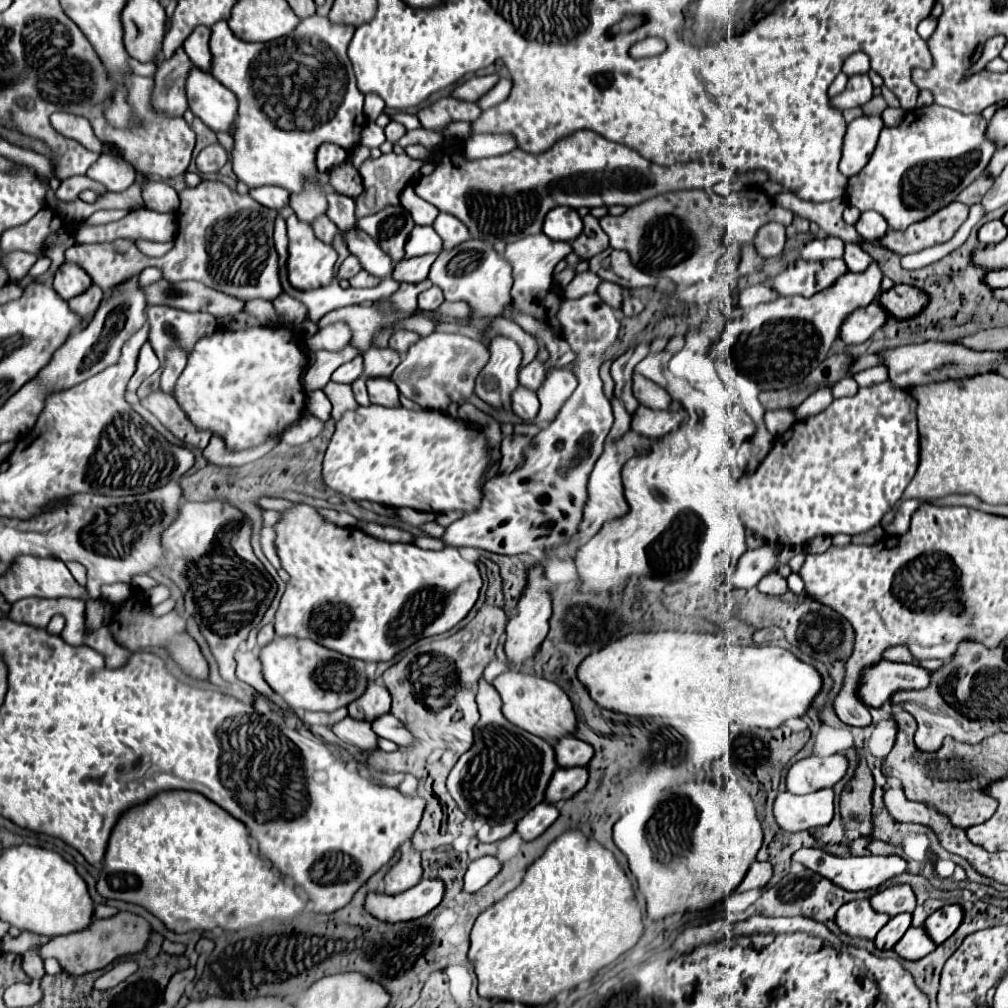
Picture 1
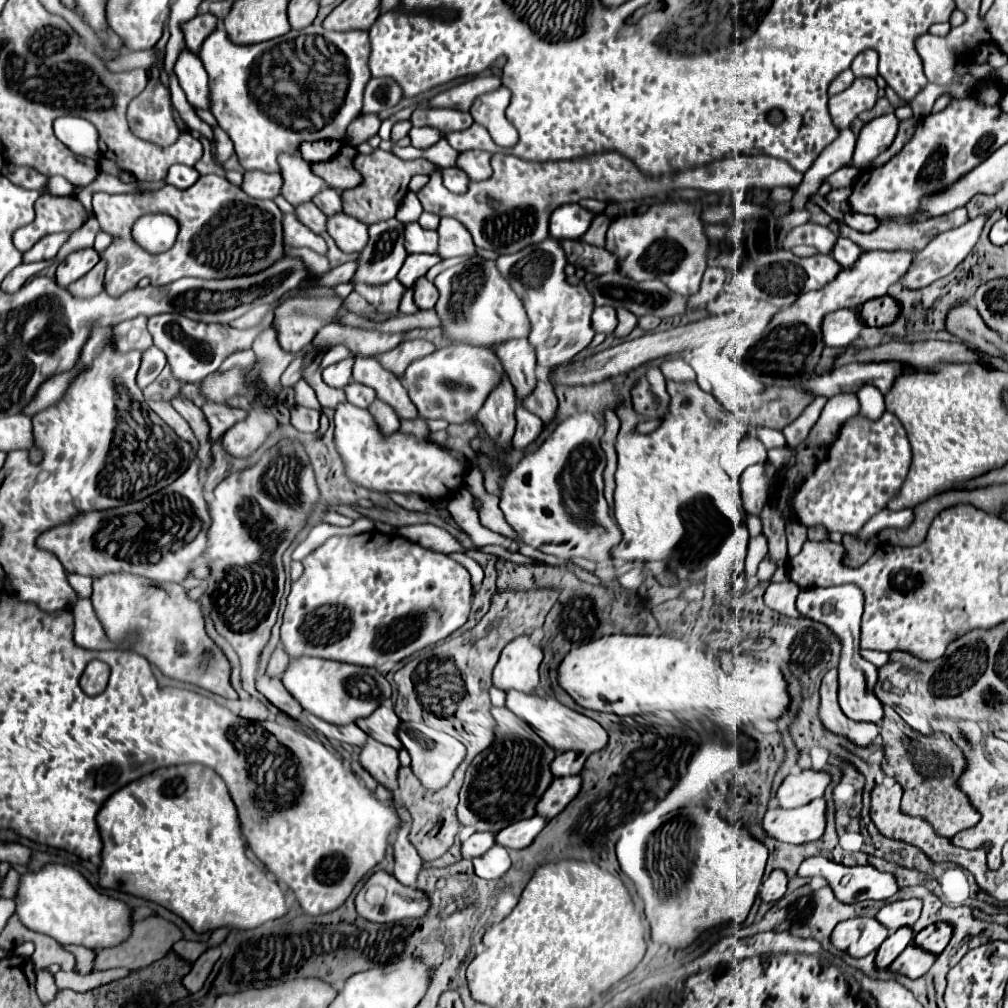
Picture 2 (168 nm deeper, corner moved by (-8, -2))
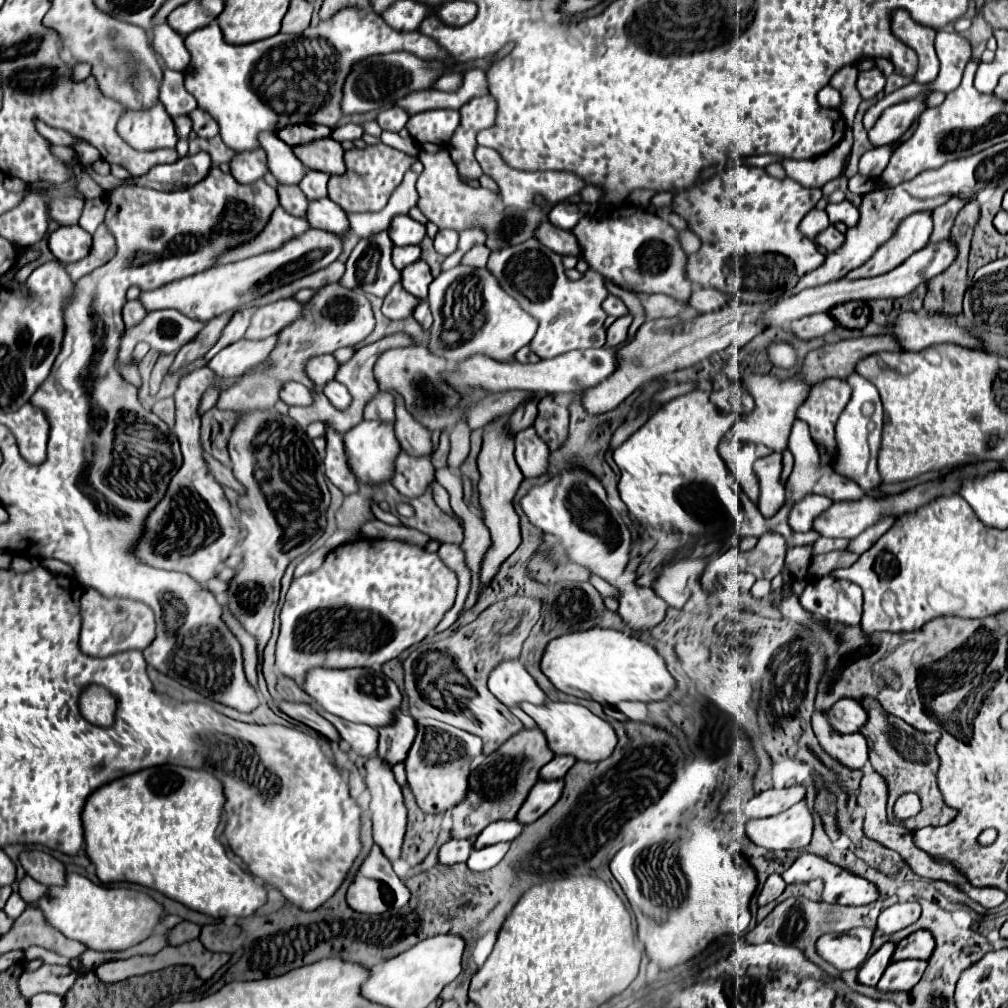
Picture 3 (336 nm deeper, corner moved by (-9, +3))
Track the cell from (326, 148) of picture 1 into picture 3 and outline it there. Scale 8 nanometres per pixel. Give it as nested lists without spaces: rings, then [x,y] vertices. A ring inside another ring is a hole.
[[[295,124],[291,128],[281,128],[279,132],[275,132],[285,144],[295,146],[295,144],[307,144],[319,138],[327,138],[331,136],[331,130],[327,126],[319,126],[319,124]]]

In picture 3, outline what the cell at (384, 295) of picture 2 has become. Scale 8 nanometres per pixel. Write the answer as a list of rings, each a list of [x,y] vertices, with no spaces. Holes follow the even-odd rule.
[[[395,284],[395,288],[391,288],[391,292],[385,296],[383,302],[383,314],[391,320],[401,320],[401,318],[409,318],[413,314],[413,310],[417,308],[421,300],[415,300],[415,296],[411,296],[409,292],[403,290],[401,284]]]

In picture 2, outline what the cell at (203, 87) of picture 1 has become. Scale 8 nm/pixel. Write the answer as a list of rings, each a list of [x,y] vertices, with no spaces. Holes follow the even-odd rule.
[[[184,49],[174,65],[174,71],[178,75],[180,87],[184,89],[190,105],[194,109],[204,109],[210,111],[210,83],[208,83],[208,73],[200,61],[198,55],[190,53],[188,49]]]

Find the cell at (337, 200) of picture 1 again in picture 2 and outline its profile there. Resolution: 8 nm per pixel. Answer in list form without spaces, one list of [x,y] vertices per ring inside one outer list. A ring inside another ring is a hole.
[[[326,187],[326,189],[322,189],[322,191],[314,197],[314,205],[316,205],[322,213],[326,213],[328,217],[332,217],[332,215],[336,215],[336,213],[342,211],[342,197],[340,197],[340,193],[338,193],[336,189]]]

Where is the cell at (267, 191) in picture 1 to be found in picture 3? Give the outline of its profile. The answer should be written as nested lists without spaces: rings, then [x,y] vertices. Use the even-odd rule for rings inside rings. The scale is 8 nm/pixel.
[[[255,148],[255,152],[237,152],[231,158],[229,166],[231,166],[231,174],[237,178],[237,182],[241,182],[241,184],[255,182],[255,180],[263,178],[263,174],[267,172],[265,152],[261,148]]]

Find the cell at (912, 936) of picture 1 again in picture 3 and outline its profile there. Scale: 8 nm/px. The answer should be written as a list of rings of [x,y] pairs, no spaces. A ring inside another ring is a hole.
[[[903,960],[891,962],[883,972],[877,990],[881,992],[905,992],[911,990],[923,976],[927,962],[923,960]]]

